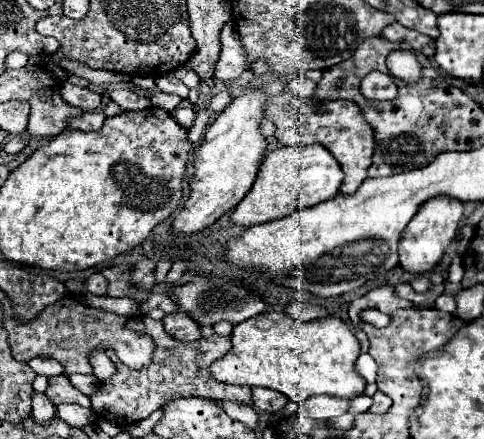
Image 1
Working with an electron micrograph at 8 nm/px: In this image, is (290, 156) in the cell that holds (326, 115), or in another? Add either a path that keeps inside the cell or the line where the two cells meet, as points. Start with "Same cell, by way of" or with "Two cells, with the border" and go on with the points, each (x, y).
Two cells, with the border (281, 145), (292, 147), (305, 147), (311, 144), (323, 145), (328, 151), (332, 152), (336, 161), (340, 163), (344, 172), (344, 178)

